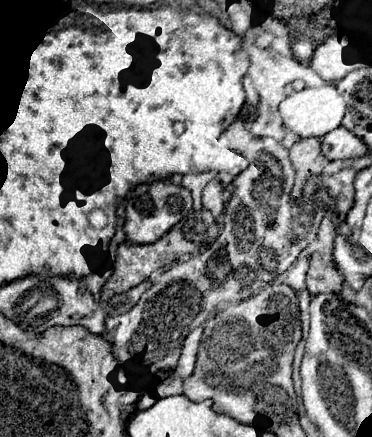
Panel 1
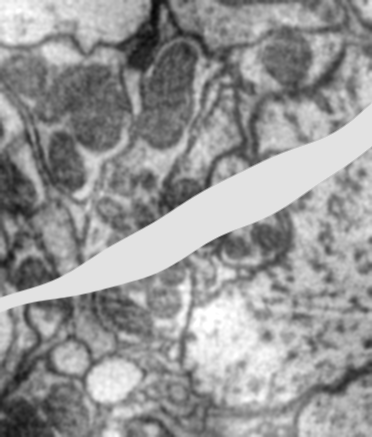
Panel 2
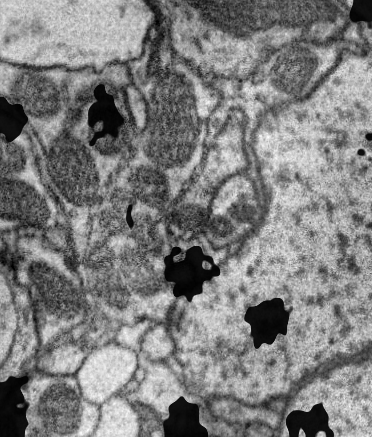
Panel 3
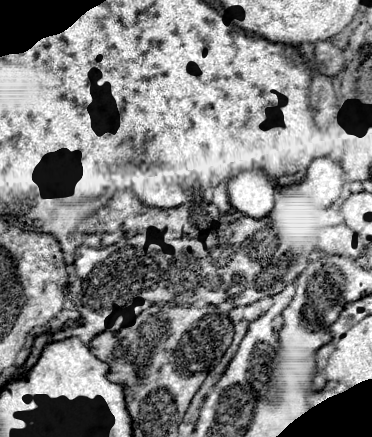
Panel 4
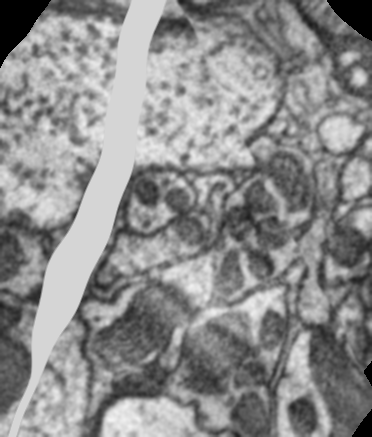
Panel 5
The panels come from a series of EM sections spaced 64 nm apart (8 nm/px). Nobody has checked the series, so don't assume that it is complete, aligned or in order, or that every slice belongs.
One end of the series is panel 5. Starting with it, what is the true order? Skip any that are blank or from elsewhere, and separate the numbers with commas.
5, 2, 1, 3, 4

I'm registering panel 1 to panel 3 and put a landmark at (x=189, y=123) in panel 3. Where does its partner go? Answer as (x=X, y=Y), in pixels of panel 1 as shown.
(x=154, y=313)

